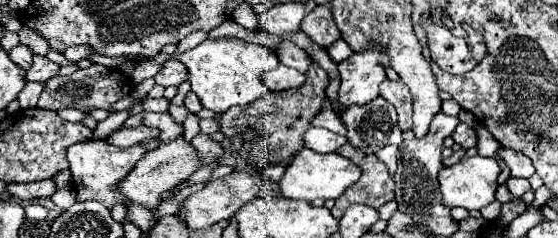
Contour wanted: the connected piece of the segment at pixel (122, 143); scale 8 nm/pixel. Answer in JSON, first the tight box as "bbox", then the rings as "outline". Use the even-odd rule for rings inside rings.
{"bbox":[107,125,159,147],"outline":[[[139,125],[139,127],[121,127],[117,129],[115,133],[111,133],[107,137],[107,143],[115,143],[115,147],[131,147],[131,145],[137,145],[141,143],[143,139],[149,139],[149,137],[157,137],[159,133],[151,127],[145,127],[145,125]]]}

